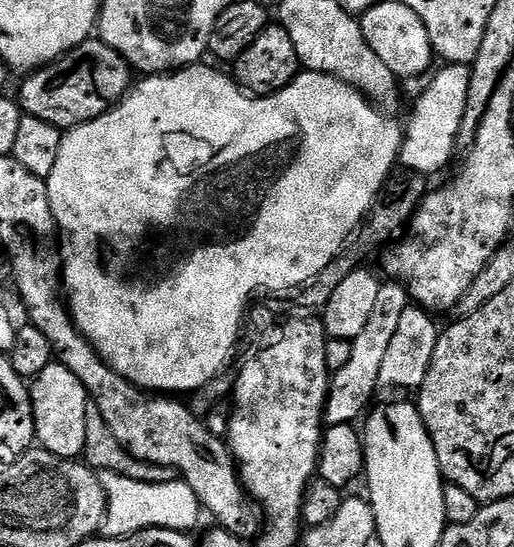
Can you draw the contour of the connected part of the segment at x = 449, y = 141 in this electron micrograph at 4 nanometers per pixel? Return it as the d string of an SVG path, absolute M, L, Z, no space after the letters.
M449 63L441 67L443 69L435 75L434 82L423 91L422 98L415 103L414 118L404 125L400 165L411 174L438 173L449 163L450 156L456 153L459 125L468 97L470 67Z

